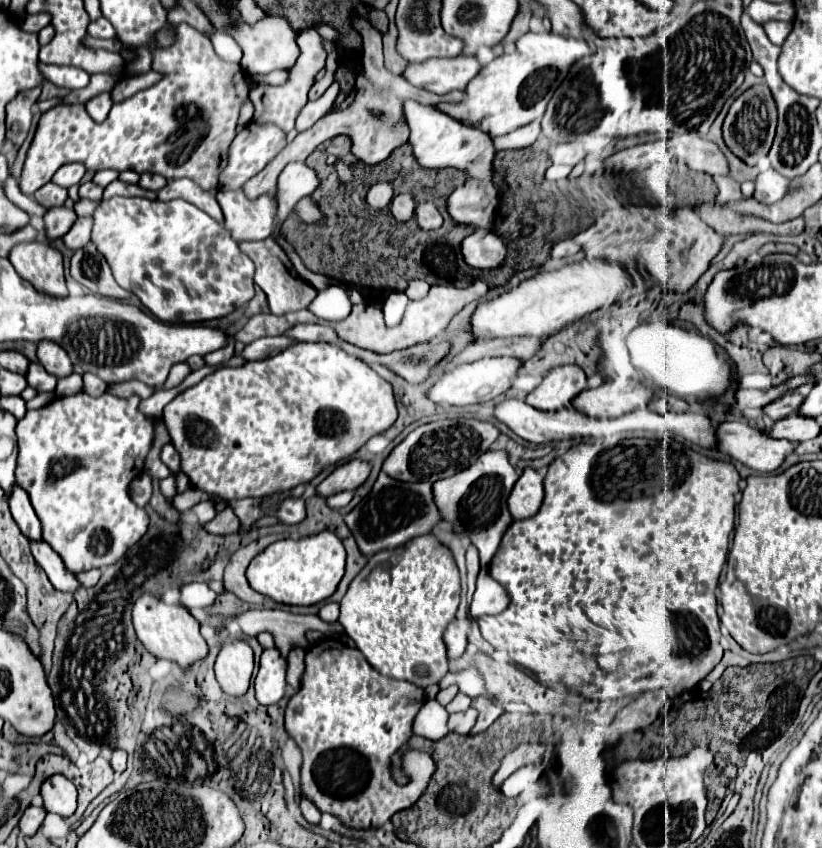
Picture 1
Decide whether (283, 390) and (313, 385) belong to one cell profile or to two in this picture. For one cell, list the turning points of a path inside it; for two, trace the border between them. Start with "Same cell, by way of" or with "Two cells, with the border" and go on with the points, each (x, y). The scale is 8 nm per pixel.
Same cell, by way of (292, 397)

